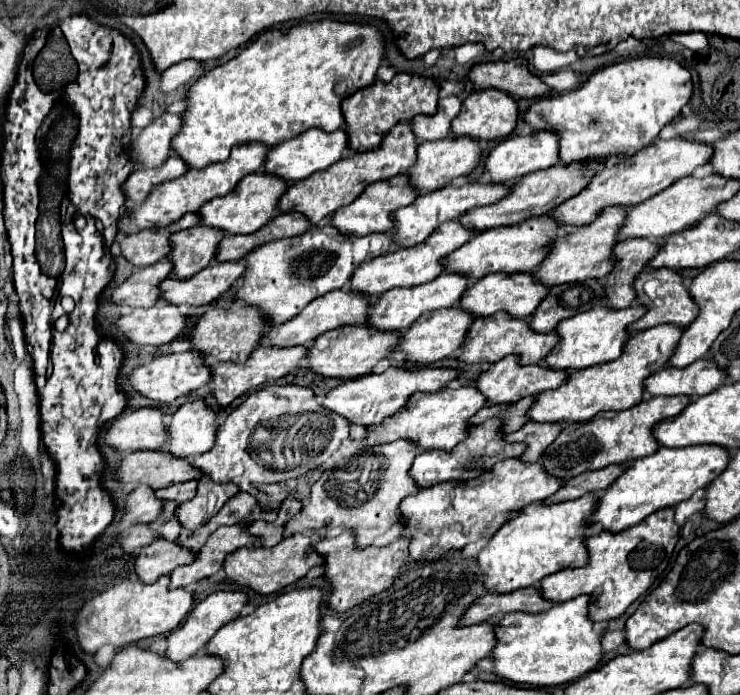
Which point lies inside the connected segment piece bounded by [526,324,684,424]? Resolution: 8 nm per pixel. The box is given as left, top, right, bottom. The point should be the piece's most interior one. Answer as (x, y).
(618, 385)

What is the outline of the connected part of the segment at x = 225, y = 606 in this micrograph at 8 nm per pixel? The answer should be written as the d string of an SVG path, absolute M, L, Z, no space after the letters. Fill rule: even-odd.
M220 590L220 592L214 592L210 594L208 598L204 598L200 604L196 604L192 608L192 612L188 614L188 618L176 628L172 630L168 636L166 636L166 650L164 650L164 656L174 660L174 662L182 662L198 652L204 650L206 642L228 622L232 622L234 618L238 618L240 610L246 606L246 594L242 590Z

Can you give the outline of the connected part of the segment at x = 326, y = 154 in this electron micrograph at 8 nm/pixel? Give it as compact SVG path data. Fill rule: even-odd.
M312 128L310 132L302 132L302 136L296 136L294 140L284 140L282 144L270 148L266 162L264 162L264 172L278 176L286 182L298 182L308 178L310 174L324 170L328 166L332 166L334 162L338 162L346 152L346 132L338 130L338 132L322 132L318 128Z

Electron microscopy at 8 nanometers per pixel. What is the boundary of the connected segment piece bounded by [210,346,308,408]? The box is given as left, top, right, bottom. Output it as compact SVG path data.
M256 346L254 354L248 356L244 364L234 364L234 362L220 362L216 368L212 368L212 384L210 384L210 394L216 398L220 408L230 406L236 398L246 394L252 388L258 388L266 380L278 380L286 376L290 370L294 370L304 358L306 358L306 348L304 346L294 346L294 348L272 348L272 346Z

